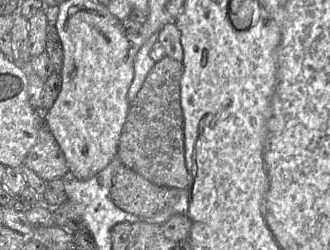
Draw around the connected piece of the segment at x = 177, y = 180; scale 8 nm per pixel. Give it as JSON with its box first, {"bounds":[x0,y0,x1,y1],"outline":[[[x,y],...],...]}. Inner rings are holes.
{"bounds":[117,56,189,189],"outline":[[[169,56],[163,57],[154,64],[136,98],[130,104],[117,153],[122,165],[150,182],[158,186],[178,189],[186,189],[189,183],[181,108],[182,73],[182,62]]]}

